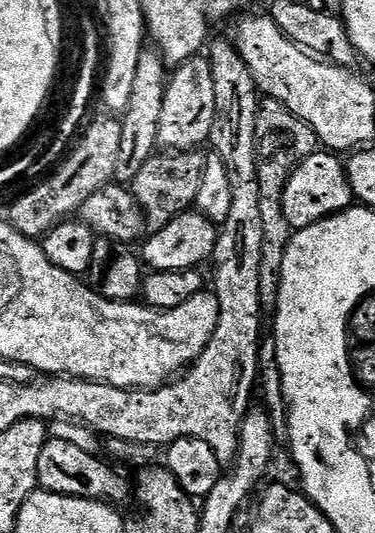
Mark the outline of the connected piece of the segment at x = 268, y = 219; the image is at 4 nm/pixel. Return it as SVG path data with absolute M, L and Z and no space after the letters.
M264 98L259 104L255 122L255 156L257 157L257 181L261 185L261 305L264 312L274 312L279 304L281 289L281 269L285 265L287 246L291 244L292 230L289 221L285 221L283 194L289 177L305 161L305 157L314 155L321 144L317 133L301 117L297 117L281 101Z

